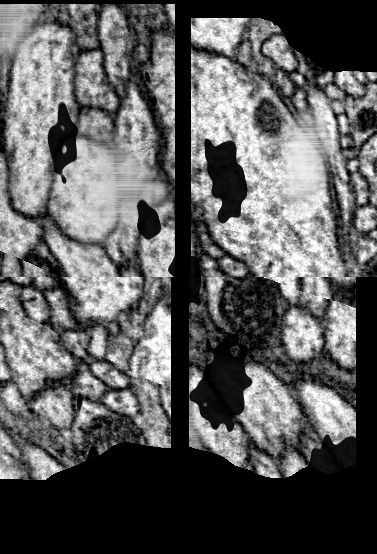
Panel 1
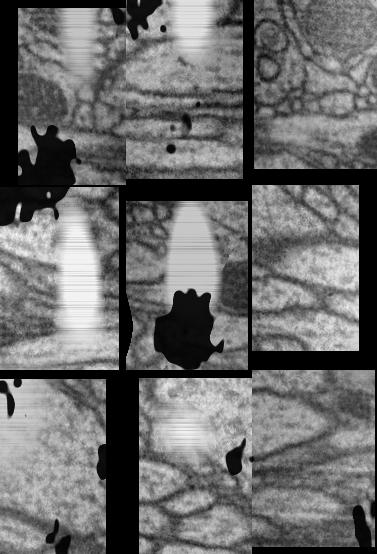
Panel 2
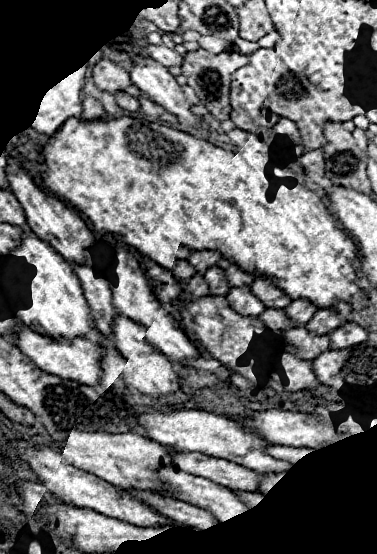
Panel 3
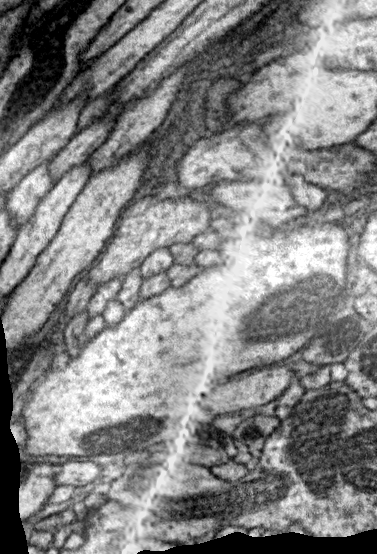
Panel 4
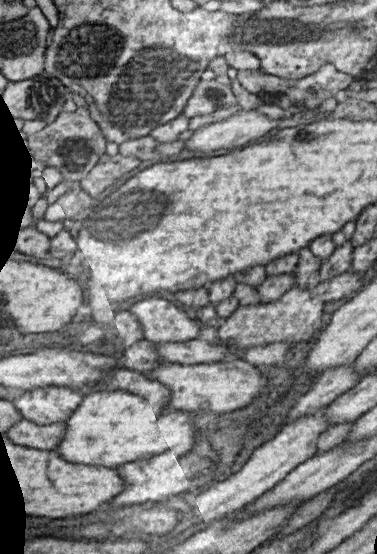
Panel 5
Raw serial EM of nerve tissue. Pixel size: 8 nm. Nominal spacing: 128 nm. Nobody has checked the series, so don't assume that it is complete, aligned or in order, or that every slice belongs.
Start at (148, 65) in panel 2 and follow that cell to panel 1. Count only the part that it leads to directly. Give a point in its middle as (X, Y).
(39, 113)

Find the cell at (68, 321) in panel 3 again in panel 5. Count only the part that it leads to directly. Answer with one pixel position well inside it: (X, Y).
(111, 428)

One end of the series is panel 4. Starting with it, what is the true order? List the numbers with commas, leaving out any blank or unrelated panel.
4, 5, 3, 1, 2

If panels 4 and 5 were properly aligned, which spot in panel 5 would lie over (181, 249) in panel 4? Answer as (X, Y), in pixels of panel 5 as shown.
(241, 306)

